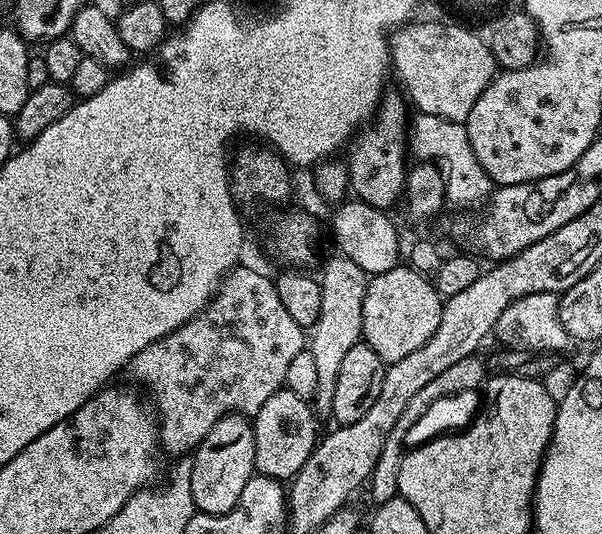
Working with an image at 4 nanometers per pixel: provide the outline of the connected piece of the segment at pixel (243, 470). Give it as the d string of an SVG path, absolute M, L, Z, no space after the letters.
M234 414L218 420L214 429L210 429L210 433L206 433L203 441L191 452L190 466L190 493L197 512L213 517L230 513L230 509L238 505L246 481L250 481L256 471L254 429L249 416Z

